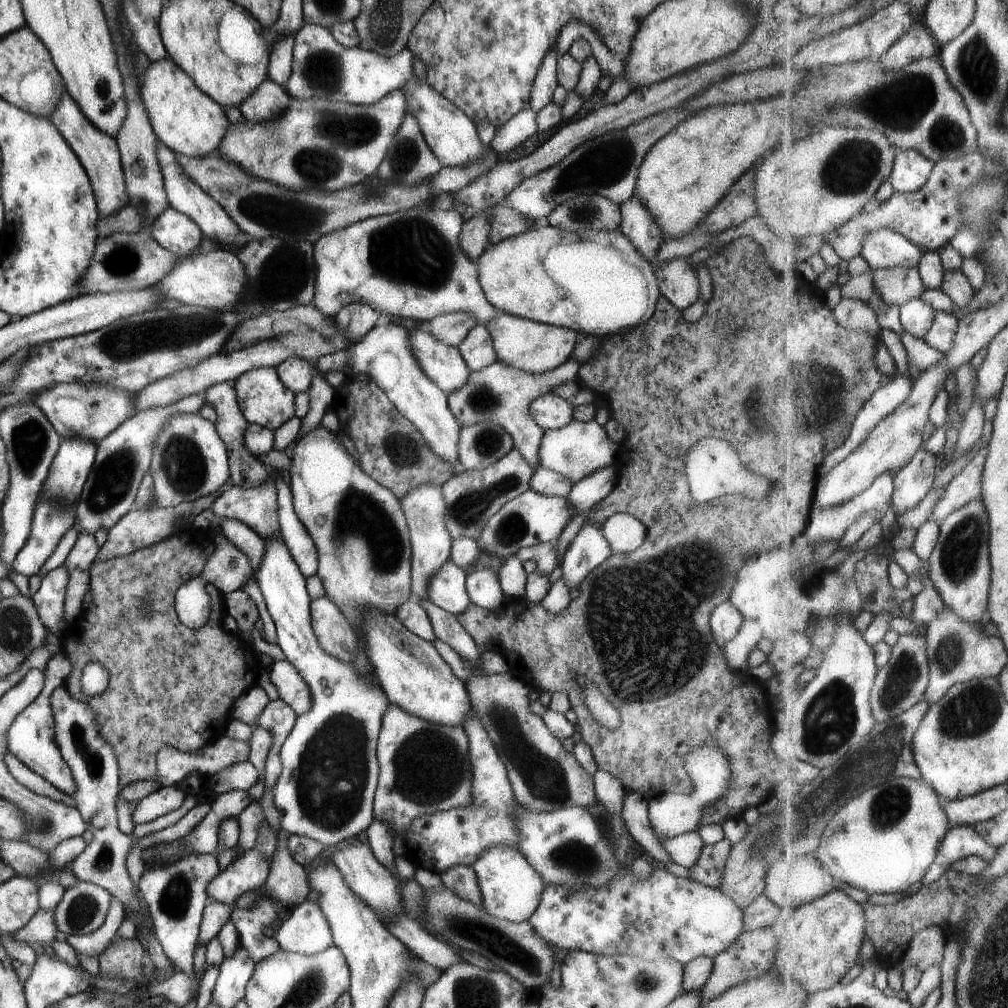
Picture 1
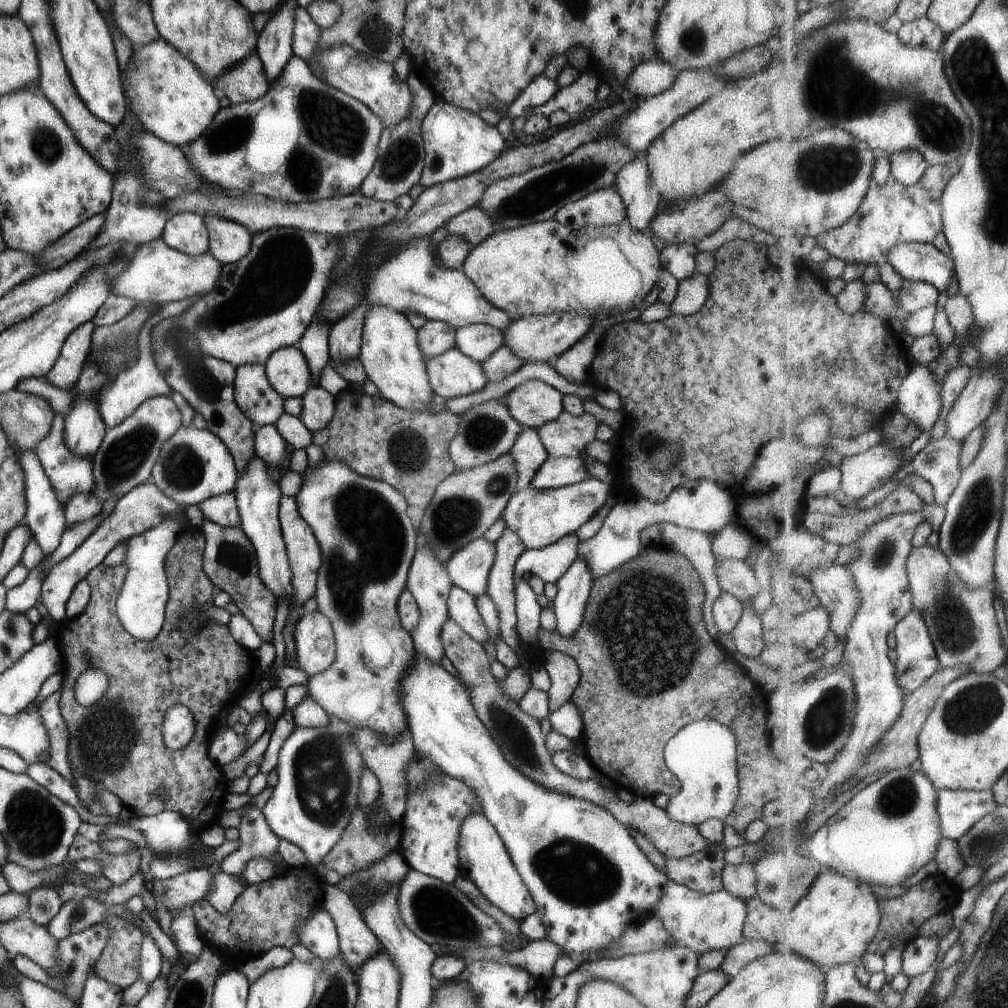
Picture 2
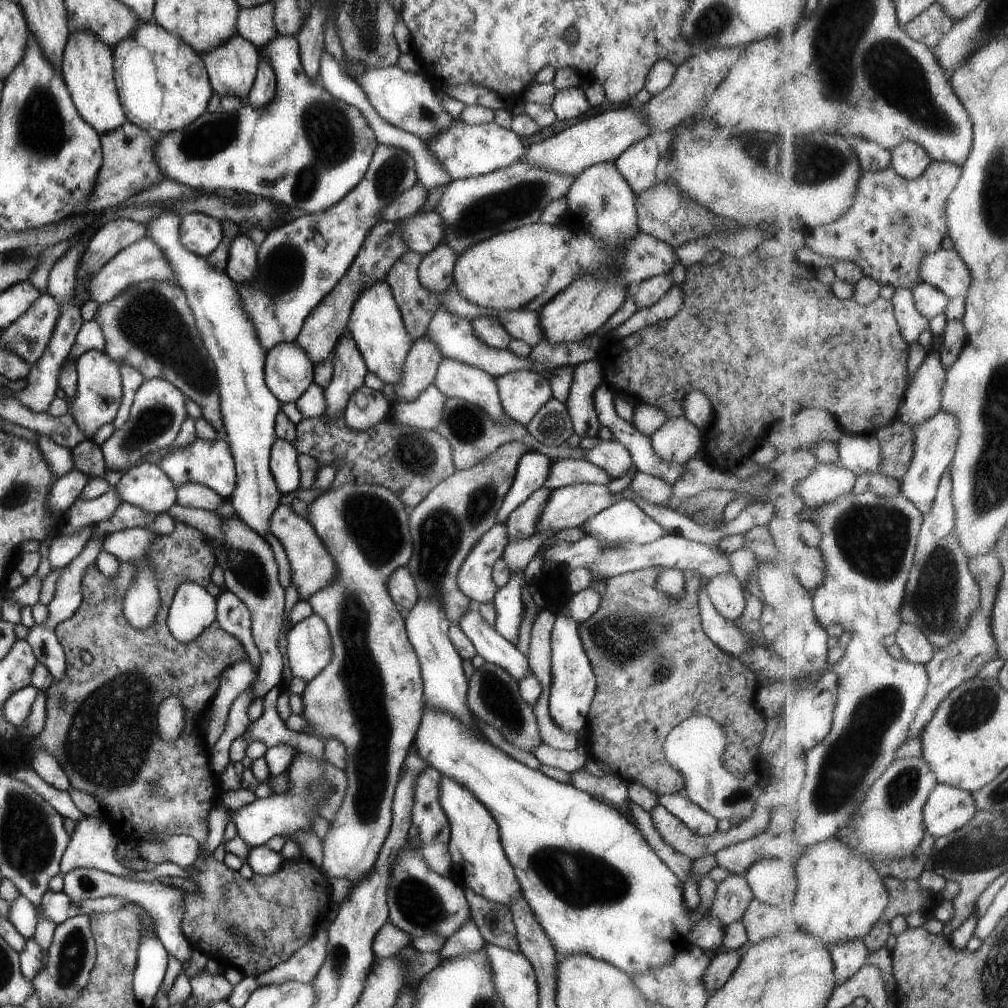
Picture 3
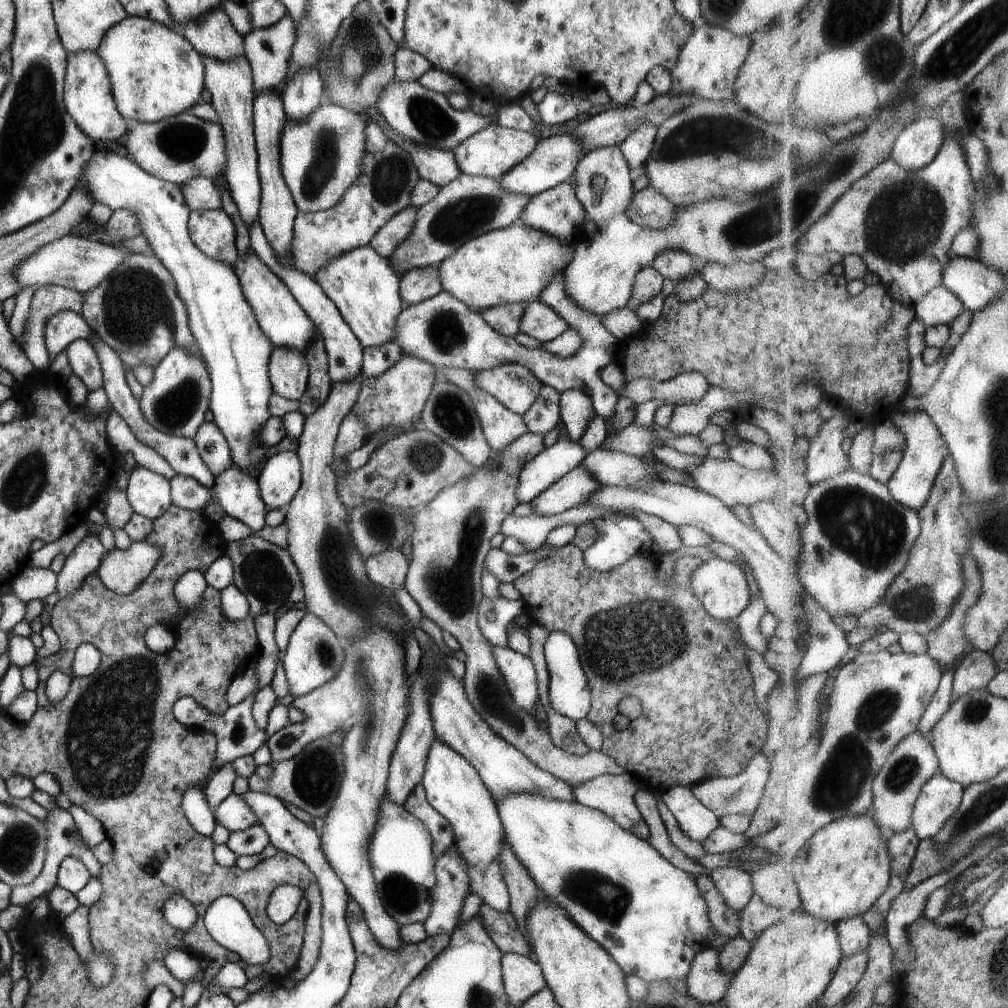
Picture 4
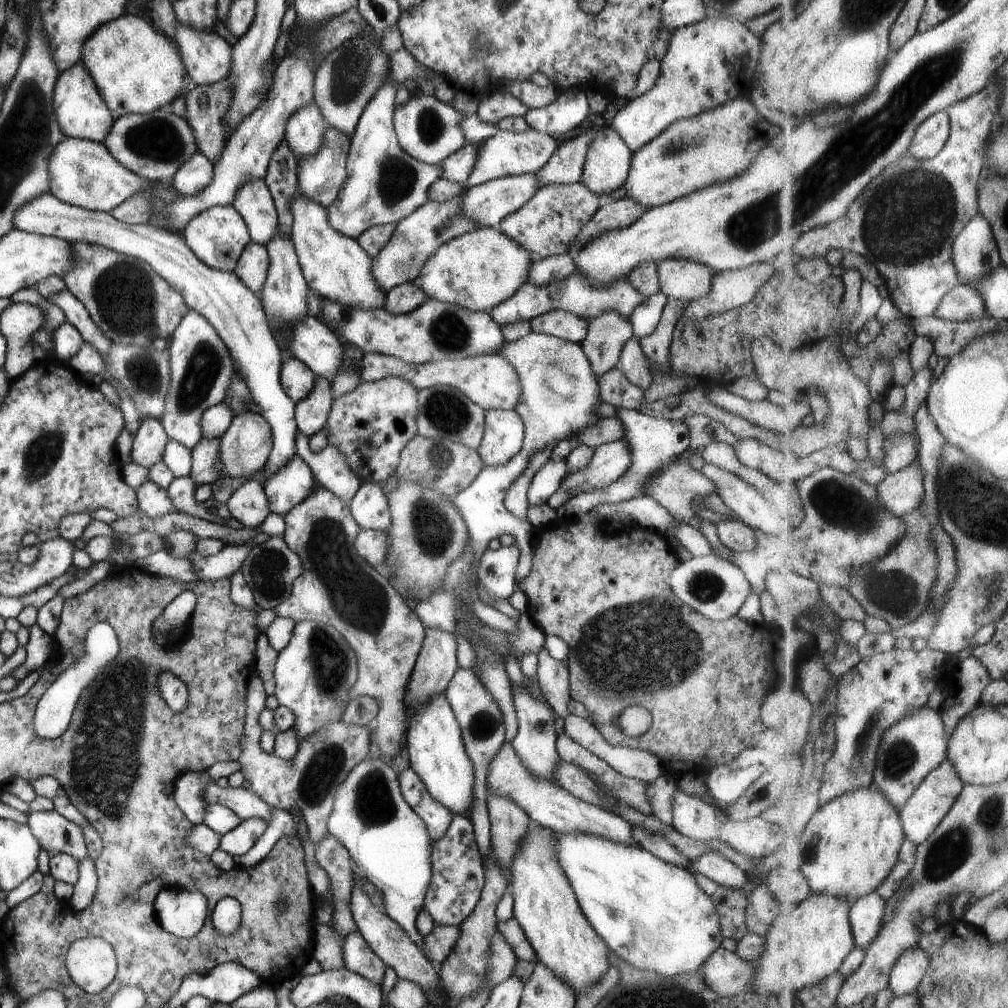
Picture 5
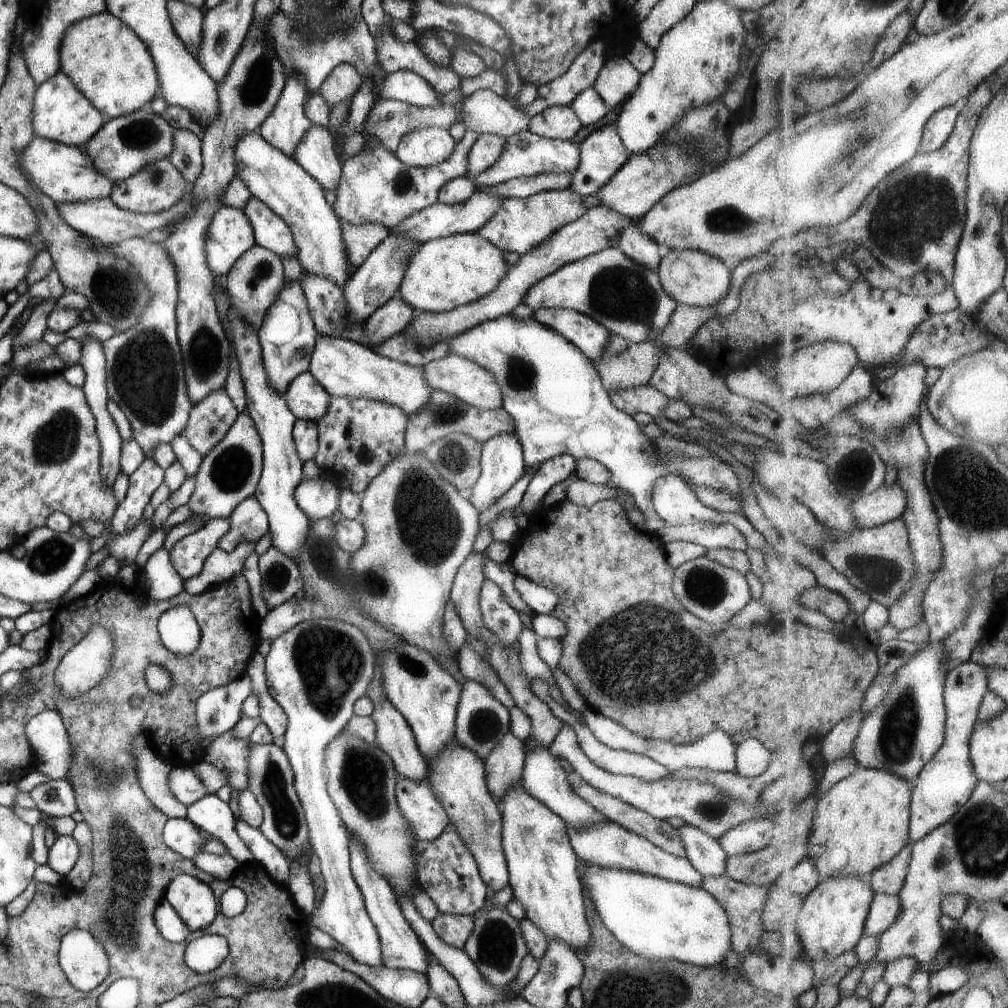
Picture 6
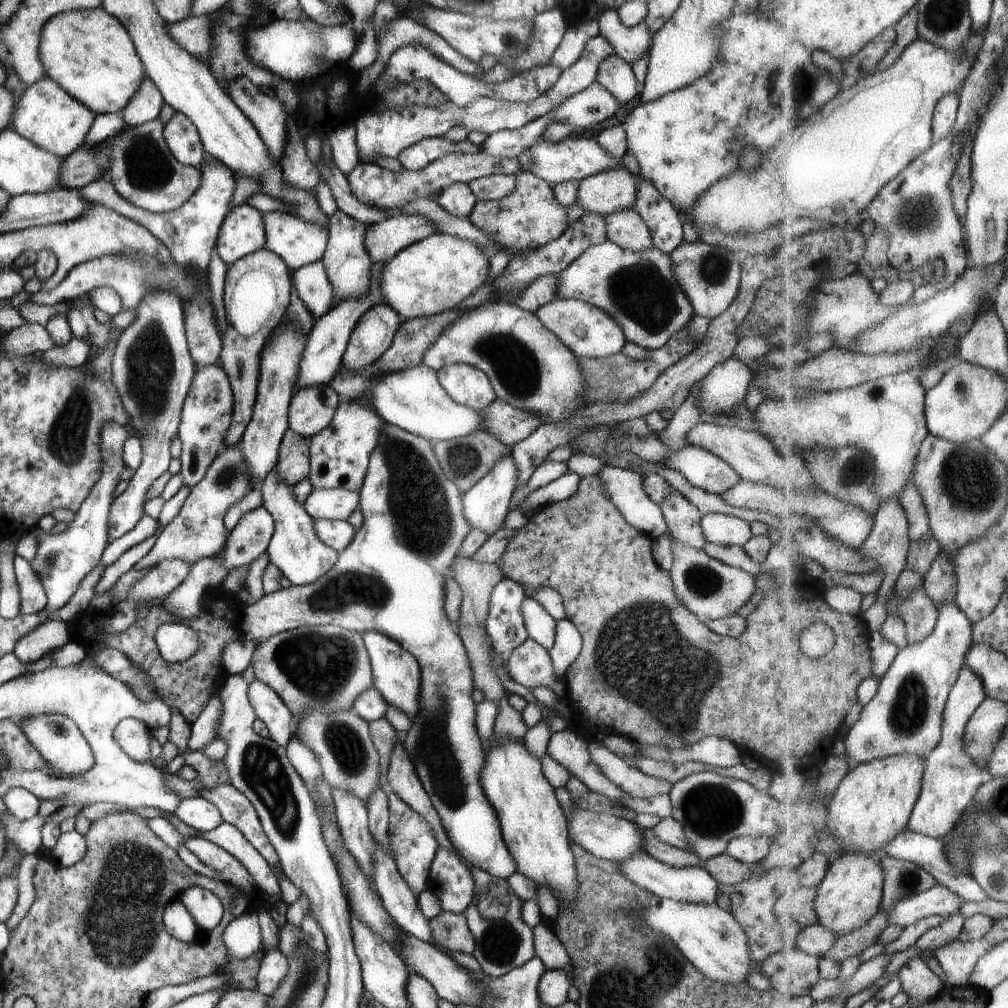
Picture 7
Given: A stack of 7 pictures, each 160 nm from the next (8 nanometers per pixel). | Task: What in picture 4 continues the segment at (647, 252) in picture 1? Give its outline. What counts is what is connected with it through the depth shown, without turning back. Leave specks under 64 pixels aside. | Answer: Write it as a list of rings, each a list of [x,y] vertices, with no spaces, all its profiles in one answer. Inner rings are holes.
[[[642,123],[618,144],[621,154],[630,169],[644,165],[646,158],[649,156],[655,135],[656,128],[653,125]]]

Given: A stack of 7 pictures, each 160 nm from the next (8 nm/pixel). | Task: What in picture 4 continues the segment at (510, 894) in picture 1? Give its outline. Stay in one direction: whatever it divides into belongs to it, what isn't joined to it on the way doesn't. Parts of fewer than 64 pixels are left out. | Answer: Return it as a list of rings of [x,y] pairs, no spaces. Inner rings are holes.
[[[436,737],[430,743],[420,780],[427,802],[452,826],[452,846],[466,864],[468,892],[475,893],[493,910],[508,911],[508,890],[497,858],[504,832],[491,793],[477,771],[452,748]]]

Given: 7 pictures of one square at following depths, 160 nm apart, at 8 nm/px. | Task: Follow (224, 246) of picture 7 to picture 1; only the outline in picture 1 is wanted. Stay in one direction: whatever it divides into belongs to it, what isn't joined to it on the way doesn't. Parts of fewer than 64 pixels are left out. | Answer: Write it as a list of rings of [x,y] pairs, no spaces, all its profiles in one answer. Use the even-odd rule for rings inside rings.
[[[172,207],[158,214],[149,230],[153,240],[174,255],[188,253],[203,240],[199,227]]]

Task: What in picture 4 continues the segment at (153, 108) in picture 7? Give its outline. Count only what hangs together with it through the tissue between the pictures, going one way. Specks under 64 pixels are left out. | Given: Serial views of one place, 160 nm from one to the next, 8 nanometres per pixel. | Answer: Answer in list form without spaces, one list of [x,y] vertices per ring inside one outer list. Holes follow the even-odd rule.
[[[286,11],[283,18],[275,24],[262,29],[253,29],[242,38],[244,57],[251,70],[253,92],[260,92],[268,88],[281,91],[287,74],[291,47],[295,42],[295,29],[296,26]],[[197,101],[187,112],[157,122],[133,122],[121,138],[127,158],[147,174],[178,187],[193,177],[213,180],[220,173],[224,176],[226,154],[222,128],[209,103]]]

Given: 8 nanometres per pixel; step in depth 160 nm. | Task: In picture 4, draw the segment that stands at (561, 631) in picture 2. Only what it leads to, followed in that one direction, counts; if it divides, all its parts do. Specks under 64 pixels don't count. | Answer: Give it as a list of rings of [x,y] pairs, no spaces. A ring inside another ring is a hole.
[[[561,631],[549,632],[544,644],[544,657],[549,675],[548,699],[550,707],[558,715],[570,718],[573,722],[585,718],[590,707],[589,685],[578,656],[576,644],[567,633]]]

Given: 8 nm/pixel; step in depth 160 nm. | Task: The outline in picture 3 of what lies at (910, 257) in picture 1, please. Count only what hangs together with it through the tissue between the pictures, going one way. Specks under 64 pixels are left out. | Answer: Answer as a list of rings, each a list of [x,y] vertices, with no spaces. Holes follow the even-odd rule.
[[[937,250],[937,254],[927,254],[921,262],[921,276],[925,283],[941,290],[949,299],[966,299],[973,284],[973,274],[963,258],[954,250]]]

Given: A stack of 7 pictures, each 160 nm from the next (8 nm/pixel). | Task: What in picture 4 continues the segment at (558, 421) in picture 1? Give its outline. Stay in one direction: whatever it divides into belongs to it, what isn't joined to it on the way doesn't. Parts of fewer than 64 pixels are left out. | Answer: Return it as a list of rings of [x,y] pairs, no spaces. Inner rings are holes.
[[[503,363],[498,367],[473,372],[473,380],[505,408],[522,415],[539,396],[541,382],[525,367]]]

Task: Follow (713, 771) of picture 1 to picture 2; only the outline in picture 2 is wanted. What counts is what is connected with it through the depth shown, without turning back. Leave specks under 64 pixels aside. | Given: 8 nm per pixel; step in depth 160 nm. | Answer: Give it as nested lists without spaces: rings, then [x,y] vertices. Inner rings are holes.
[[[711,718],[687,722],[663,746],[666,768],[680,782],[679,791],[669,797],[665,814],[669,820],[697,827],[707,818],[723,823],[737,797],[737,743],[727,726]]]

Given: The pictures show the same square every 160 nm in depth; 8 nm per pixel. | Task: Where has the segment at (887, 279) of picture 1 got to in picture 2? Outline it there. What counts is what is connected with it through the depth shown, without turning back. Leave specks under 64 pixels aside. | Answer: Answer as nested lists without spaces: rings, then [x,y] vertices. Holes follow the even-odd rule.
[[[904,280],[897,292],[897,302],[911,314],[936,306],[940,291],[927,282]]]

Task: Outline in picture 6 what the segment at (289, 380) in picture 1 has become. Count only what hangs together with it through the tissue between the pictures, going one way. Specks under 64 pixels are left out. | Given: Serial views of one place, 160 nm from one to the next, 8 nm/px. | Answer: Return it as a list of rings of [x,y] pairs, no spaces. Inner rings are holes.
[[[309,371],[293,378],[286,386],[283,395],[286,407],[296,419],[314,420],[315,422],[327,412],[331,400]]]

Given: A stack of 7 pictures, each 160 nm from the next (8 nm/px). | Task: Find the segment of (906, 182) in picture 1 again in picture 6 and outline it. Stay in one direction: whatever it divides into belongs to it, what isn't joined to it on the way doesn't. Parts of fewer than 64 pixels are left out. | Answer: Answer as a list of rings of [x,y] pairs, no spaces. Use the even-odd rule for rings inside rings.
[[[956,105],[938,110],[925,127],[921,152],[935,152],[945,146],[953,129],[956,128],[956,122],[959,117],[960,109]]]

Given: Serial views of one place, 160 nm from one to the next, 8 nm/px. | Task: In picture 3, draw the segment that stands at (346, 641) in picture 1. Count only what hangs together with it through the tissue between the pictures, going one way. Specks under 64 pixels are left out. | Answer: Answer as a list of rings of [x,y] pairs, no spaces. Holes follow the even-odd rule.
[[[312,613],[287,632],[287,662],[292,677],[311,681],[331,661],[333,648],[325,622]]]

